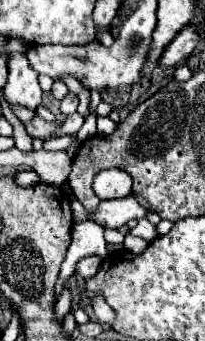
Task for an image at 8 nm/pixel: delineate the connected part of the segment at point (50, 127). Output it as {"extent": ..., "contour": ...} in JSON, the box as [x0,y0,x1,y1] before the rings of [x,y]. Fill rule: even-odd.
{"extent":[23,114,59,138],"contour":[[[35,114],[35,118],[31,120],[31,122],[27,122],[27,124],[23,124],[25,126],[25,130],[27,130],[27,134],[31,136],[31,138],[47,138],[49,134],[53,134],[57,128],[59,128],[59,124],[57,122],[45,122],[41,116],[37,116]]]}

